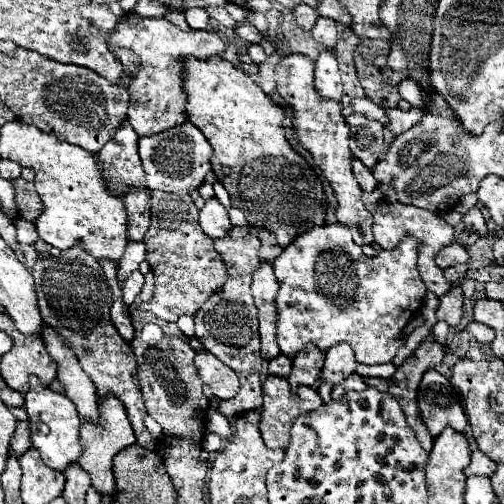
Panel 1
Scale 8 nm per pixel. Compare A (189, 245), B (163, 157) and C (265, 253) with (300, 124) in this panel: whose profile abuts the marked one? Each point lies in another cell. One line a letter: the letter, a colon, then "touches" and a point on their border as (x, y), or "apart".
A: apart
B: apart
C: apart

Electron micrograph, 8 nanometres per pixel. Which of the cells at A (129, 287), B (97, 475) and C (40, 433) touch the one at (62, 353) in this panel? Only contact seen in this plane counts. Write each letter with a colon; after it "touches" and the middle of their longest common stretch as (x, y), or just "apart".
A: apart
B: touches (97, 413)
C: touches (74, 405)

